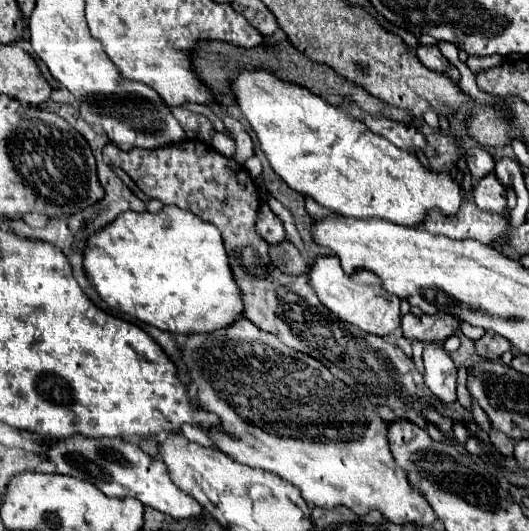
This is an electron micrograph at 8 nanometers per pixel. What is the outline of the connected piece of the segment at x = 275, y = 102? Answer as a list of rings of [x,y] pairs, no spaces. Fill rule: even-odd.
[[[242,69],[230,81],[230,91],[244,119],[254,129],[256,141],[262,153],[266,155],[270,167],[274,169],[274,173],[290,189],[306,197],[314,197],[318,205],[330,209],[332,213],[356,211],[356,213],[338,213],[338,215],[354,217],[354,219],[380,217],[400,225],[416,225],[434,207],[442,209],[442,213],[446,215],[458,211],[462,201],[460,199],[462,191],[452,177],[444,173],[438,175],[434,171],[426,171],[416,155],[398,149],[384,137],[374,135],[362,121],[344,113],[344,109],[336,109],[326,101],[320,101],[320,97],[312,97],[312,93],[300,89],[300,85],[288,85],[288,81],[280,81],[278,77],[272,77],[268,69],[258,69],[258,71]]]

